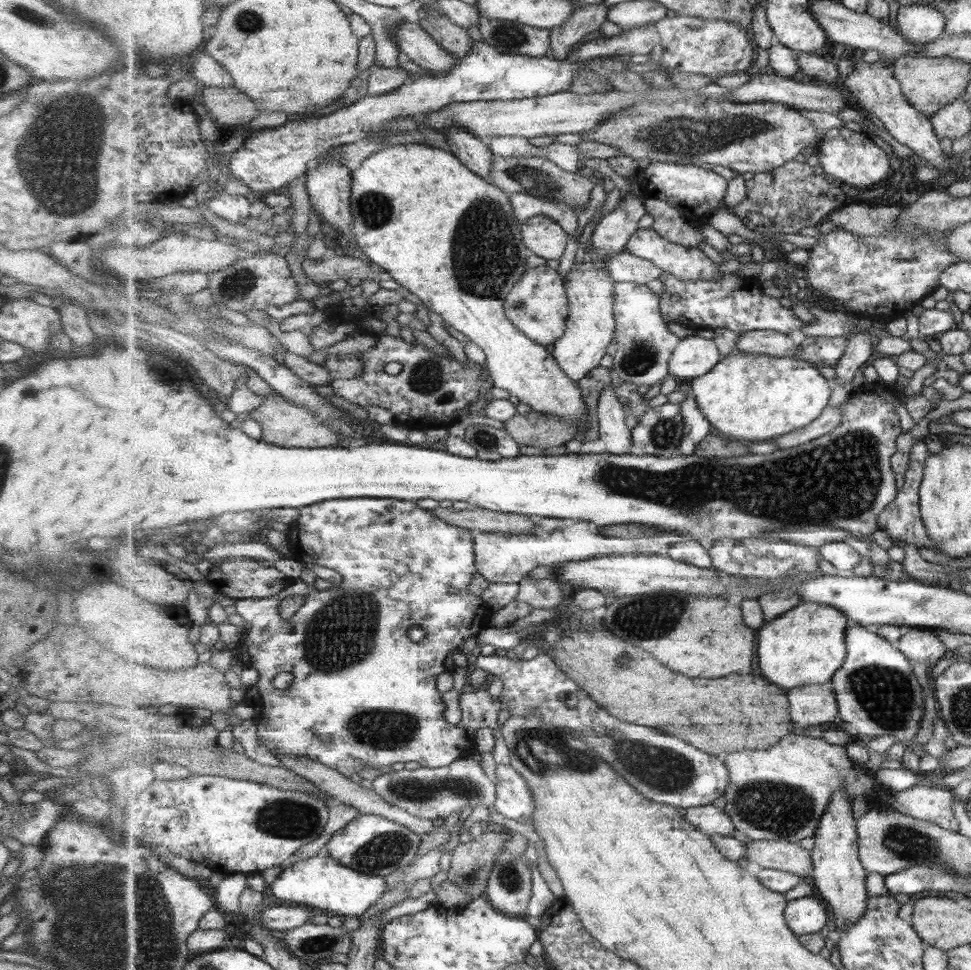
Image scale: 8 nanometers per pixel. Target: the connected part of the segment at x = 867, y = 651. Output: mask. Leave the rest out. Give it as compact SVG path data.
M861 624L847 626L846 639L847 658L833 680L840 718L854 724L862 741L889 734L909 748L925 716L925 694L913 672L913 662L890 640Z

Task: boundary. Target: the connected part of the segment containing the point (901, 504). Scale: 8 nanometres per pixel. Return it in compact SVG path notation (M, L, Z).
M917 440L911 447L910 464L906 471L905 481L900 488L897 498L891 502L879 516L878 528L888 533L891 539L898 545L905 543L915 544L919 548L933 549L932 539L926 530L925 521L922 517L922 508L920 507L920 486L923 482L924 472L926 471L926 461L931 452L924 440Z

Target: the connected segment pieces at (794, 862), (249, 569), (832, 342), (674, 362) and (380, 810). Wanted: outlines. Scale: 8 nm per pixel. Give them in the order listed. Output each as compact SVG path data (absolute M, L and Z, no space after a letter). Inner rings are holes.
M752 840L746 846L746 861L756 862L761 868L795 873L806 881L809 880L809 869L814 867L812 851L801 848L799 842Z
M227 558L213 563L206 579L216 590L217 595L234 599L271 598L292 585L292 581L281 570L273 568L269 563L247 558Z
M806 336L801 342L800 354L797 358L811 361L817 366L837 366L848 347L847 336L825 338L825 336Z
M691 332L681 339L671 355L670 374L678 380L705 376L723 356L713 339L708 339L703 332Z
M277 754L277 757L281 759L283 766L293 770L293 772L296 772L299 776L311 780L311 782L319 786L319 788L325 788L325 792L333 797L336 800L336 803L343 803L355 807L359 809L360 813L366 815L374 814L375 816L387 817L389 820L394 820L399 824L403 824L403 826L410 828L413 832L419 833L420 835L431 834L431 832L435 831L435 824L433 824L431 819L415 816L401 807L388 803L387 800L383 799L383 797L370 786L370 784L361 786L361 783L353 782L353 780L350 780L345 774L341 774L338 770L329 768L326 764L317 762L317 760L309 758L309 756Z

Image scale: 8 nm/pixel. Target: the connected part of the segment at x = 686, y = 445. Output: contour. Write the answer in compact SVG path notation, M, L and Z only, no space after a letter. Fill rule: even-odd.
M693 393L688 396L688 400L681 406L682 416L684 417L685 437L680 446L680 456L691 457L695 455L699 444L711 434L713 426L698 408Z

